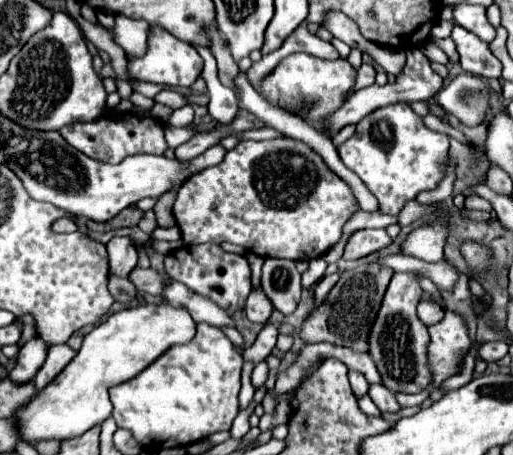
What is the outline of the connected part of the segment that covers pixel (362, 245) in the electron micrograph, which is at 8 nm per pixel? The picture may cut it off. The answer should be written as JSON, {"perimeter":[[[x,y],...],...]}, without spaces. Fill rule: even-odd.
{"perimeter":[[[356,230],[346,242],[342,258],[358,260],[376,250],[386,248],[390,242],[392,242],[392,238],[386,234],[386,230]]]}

